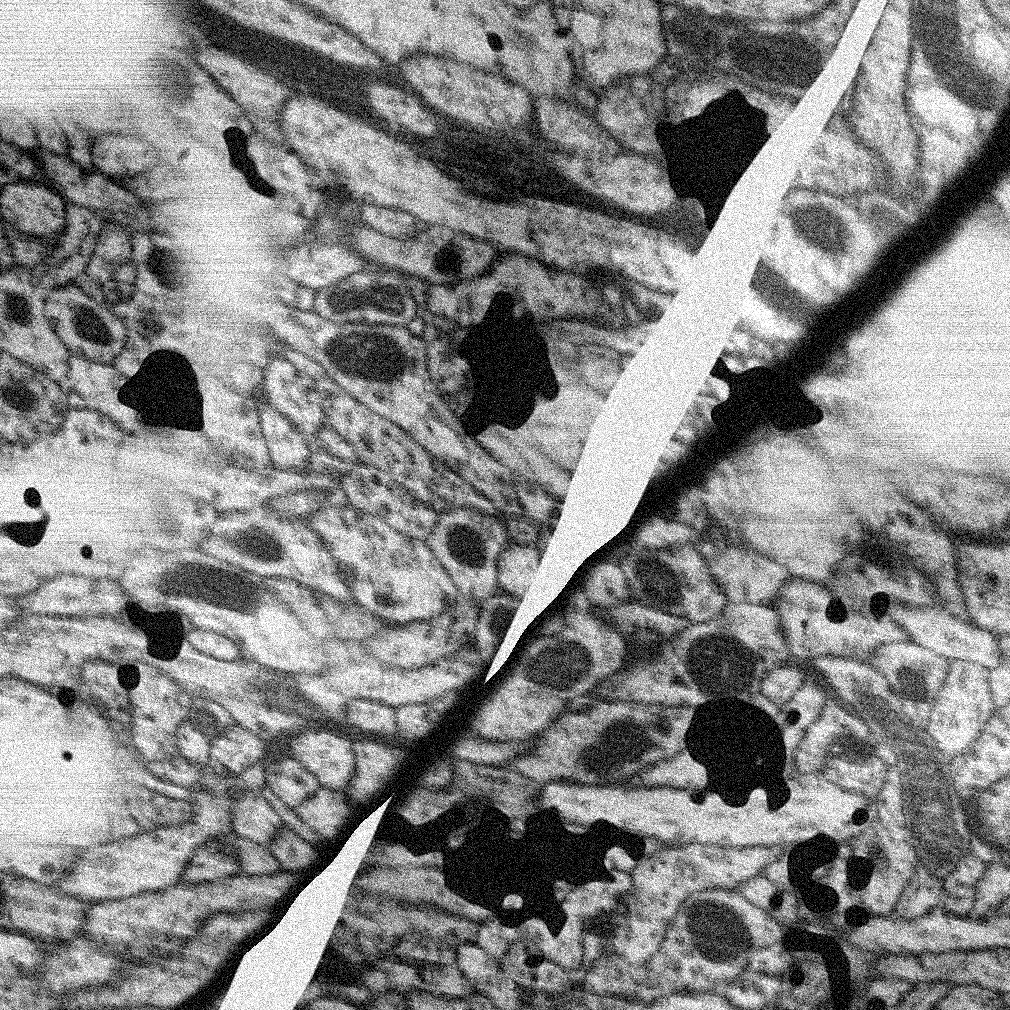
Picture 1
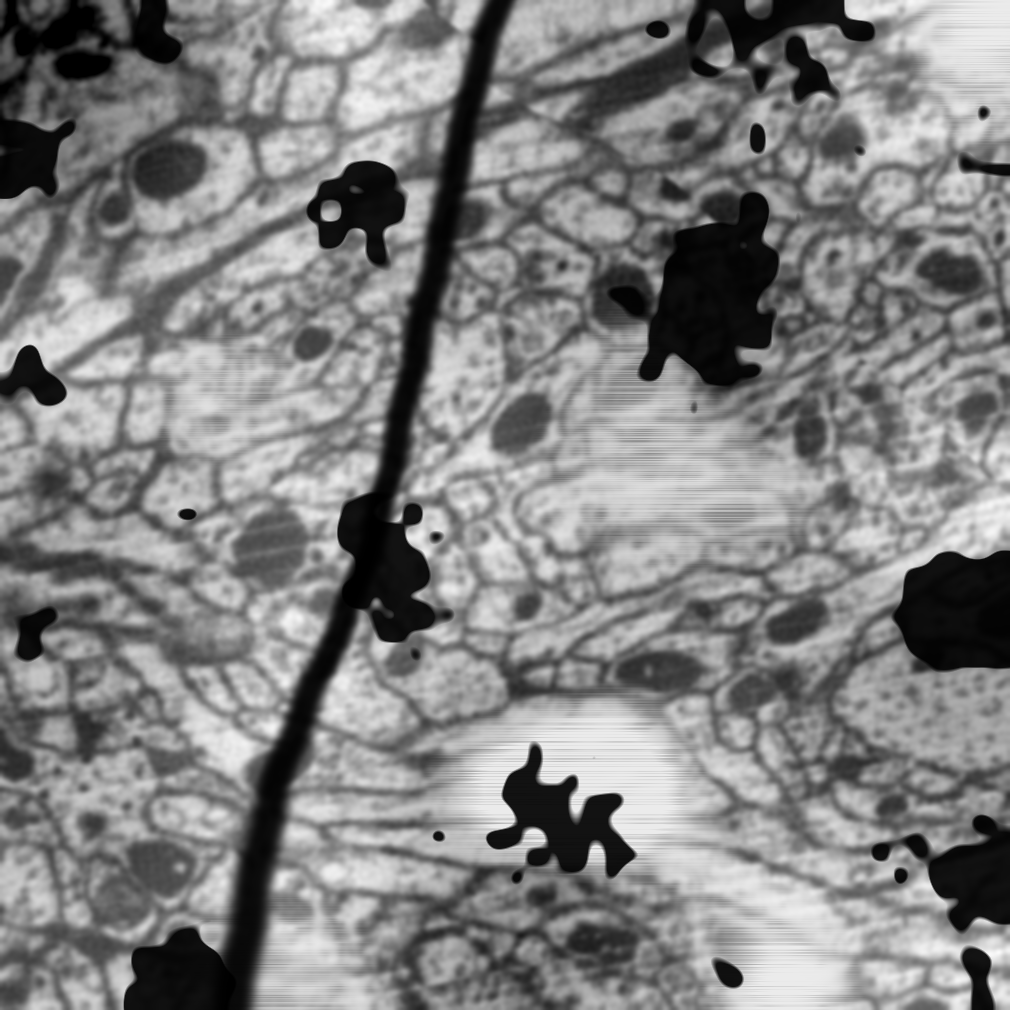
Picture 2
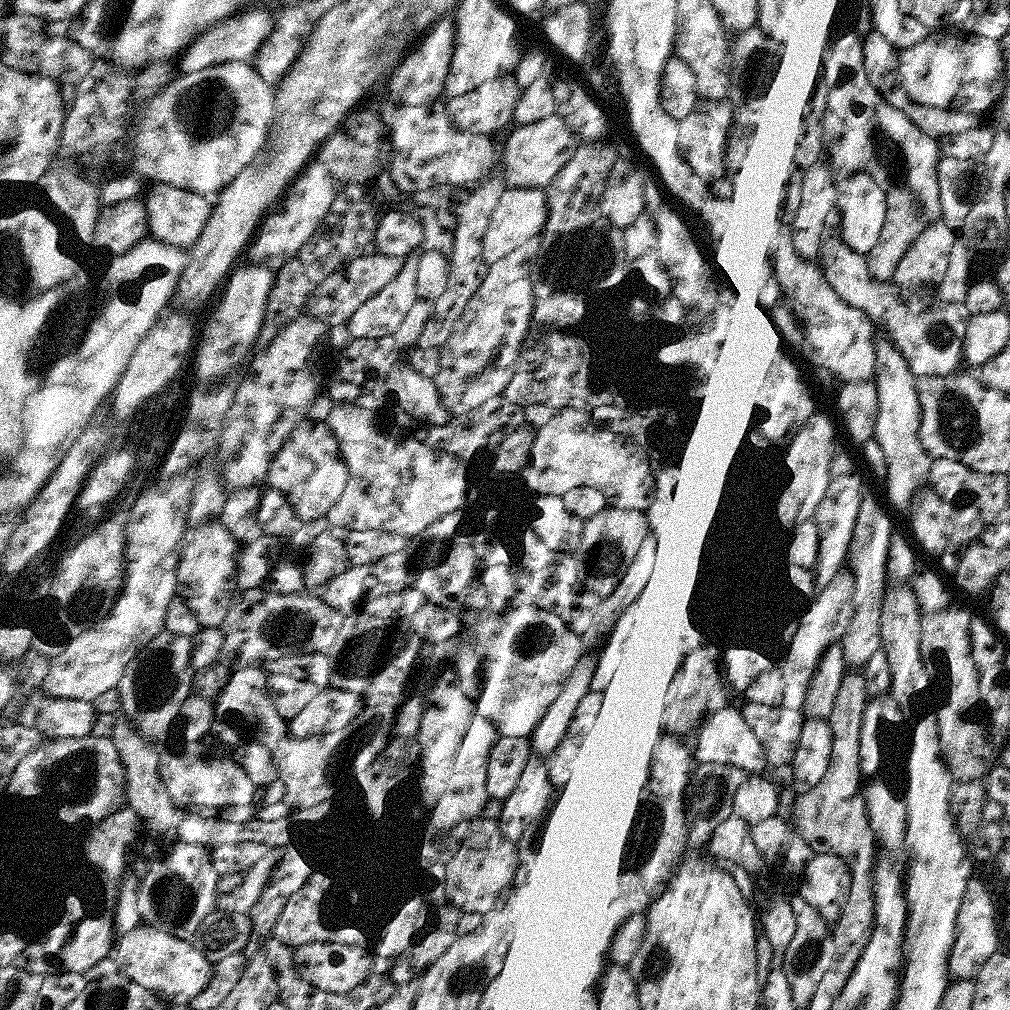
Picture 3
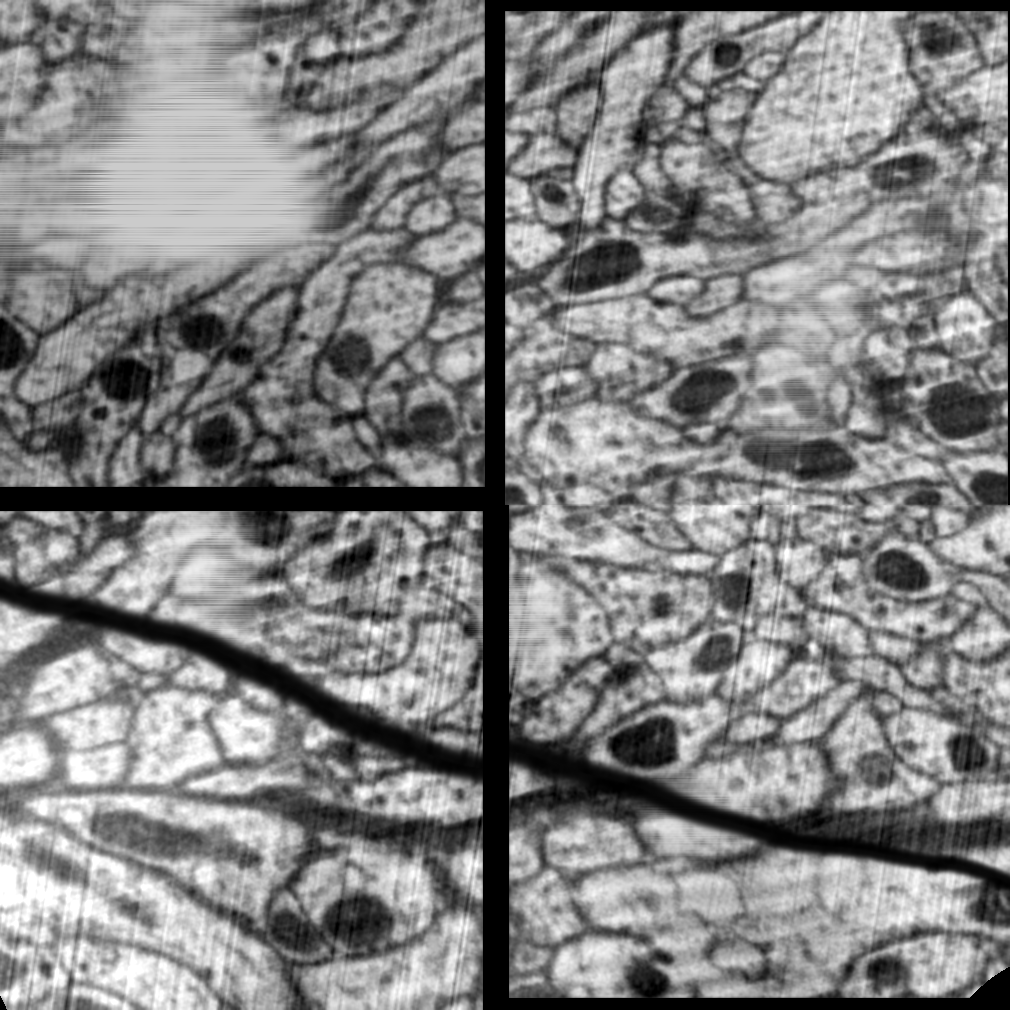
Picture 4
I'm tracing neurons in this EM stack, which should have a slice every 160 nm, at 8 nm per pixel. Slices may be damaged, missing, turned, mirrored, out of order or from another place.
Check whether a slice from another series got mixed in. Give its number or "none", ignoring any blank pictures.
none

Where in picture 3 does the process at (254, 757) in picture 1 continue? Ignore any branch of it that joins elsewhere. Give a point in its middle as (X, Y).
(756, 797)

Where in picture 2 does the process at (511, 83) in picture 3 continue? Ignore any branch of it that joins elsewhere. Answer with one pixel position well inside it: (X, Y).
(146, 411)

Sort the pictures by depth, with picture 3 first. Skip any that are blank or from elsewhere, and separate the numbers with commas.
3, 2, 4, 1

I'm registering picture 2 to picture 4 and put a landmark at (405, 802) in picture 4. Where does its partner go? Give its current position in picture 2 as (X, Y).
(280, 250)

